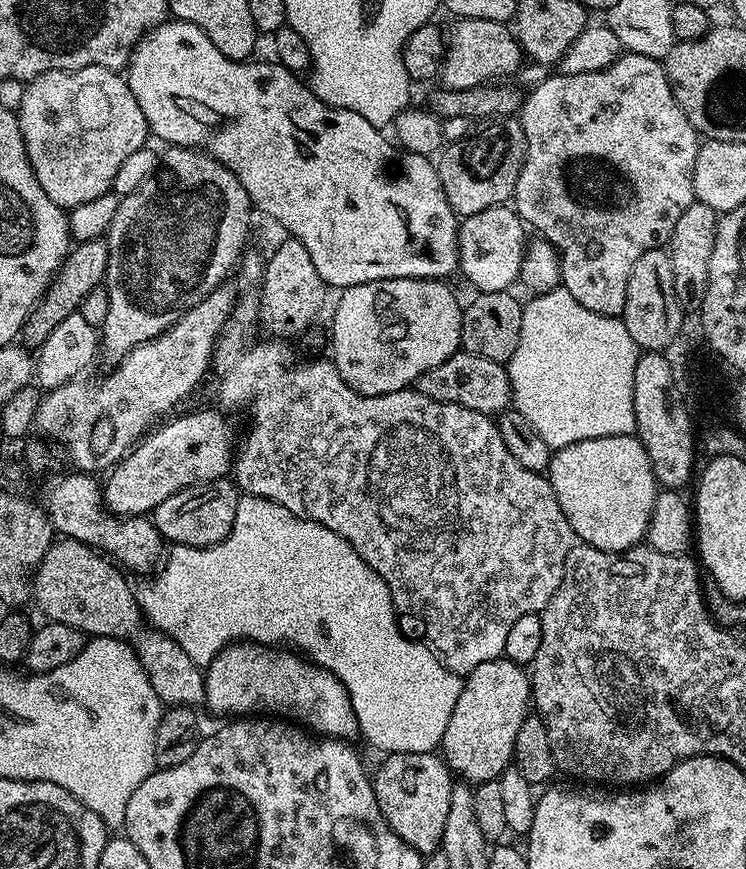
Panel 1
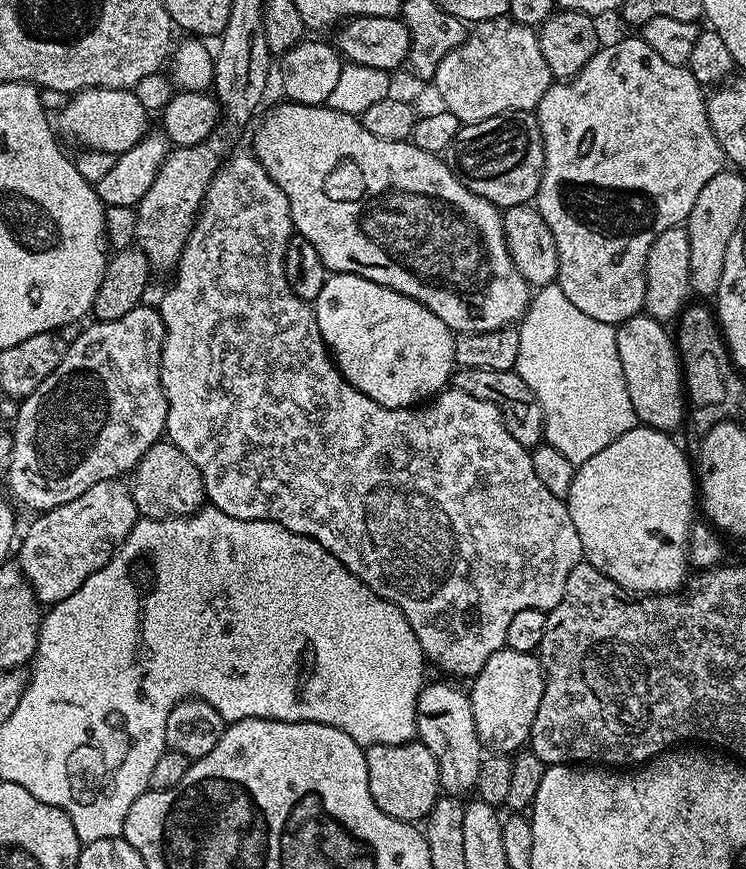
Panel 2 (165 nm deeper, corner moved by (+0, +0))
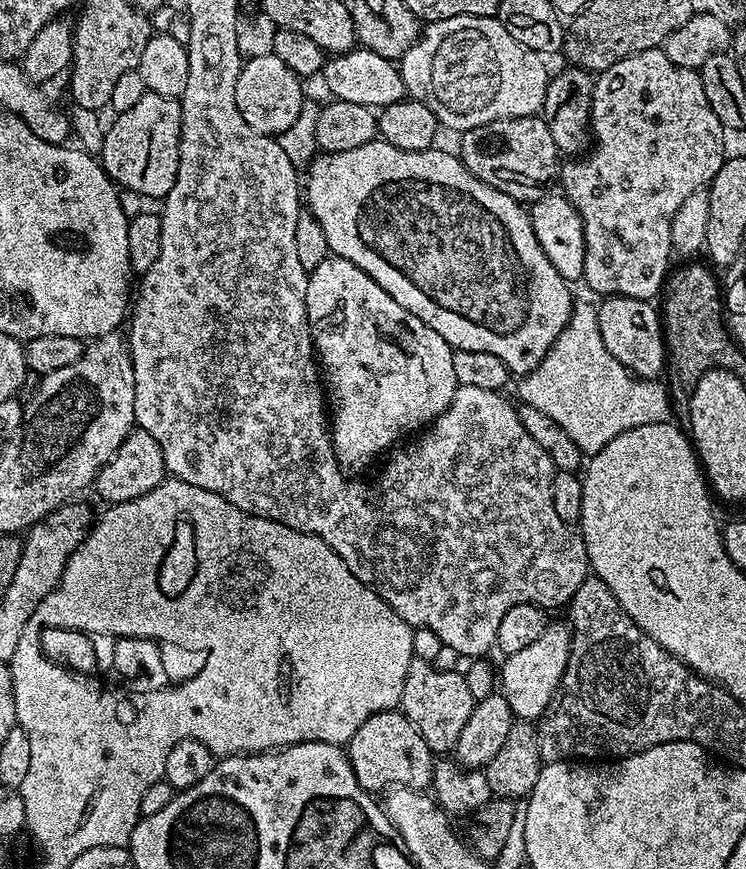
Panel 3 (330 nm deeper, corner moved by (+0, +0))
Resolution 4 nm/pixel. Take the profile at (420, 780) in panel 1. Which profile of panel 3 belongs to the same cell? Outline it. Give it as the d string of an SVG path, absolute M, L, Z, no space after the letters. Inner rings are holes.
M399 710L379 712L366 718L366 722L354 730L354 738L348 740L346 751L358 782L370 794L383 793L393 786L424 790L431 785L434 754L430 746L426 746L422 734L418 734Z

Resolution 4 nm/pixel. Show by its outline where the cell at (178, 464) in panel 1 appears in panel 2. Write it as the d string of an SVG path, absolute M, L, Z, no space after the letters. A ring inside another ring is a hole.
M117 478L94 482L94 486L78 494L78 498L62 502L62 506L49 512L41 512L35 519L25 532L23 529L18 544L18 566L34 590L37 601L51 606L74 594L90 574L97 572L111 558L136 525L138 513L129 485Z

